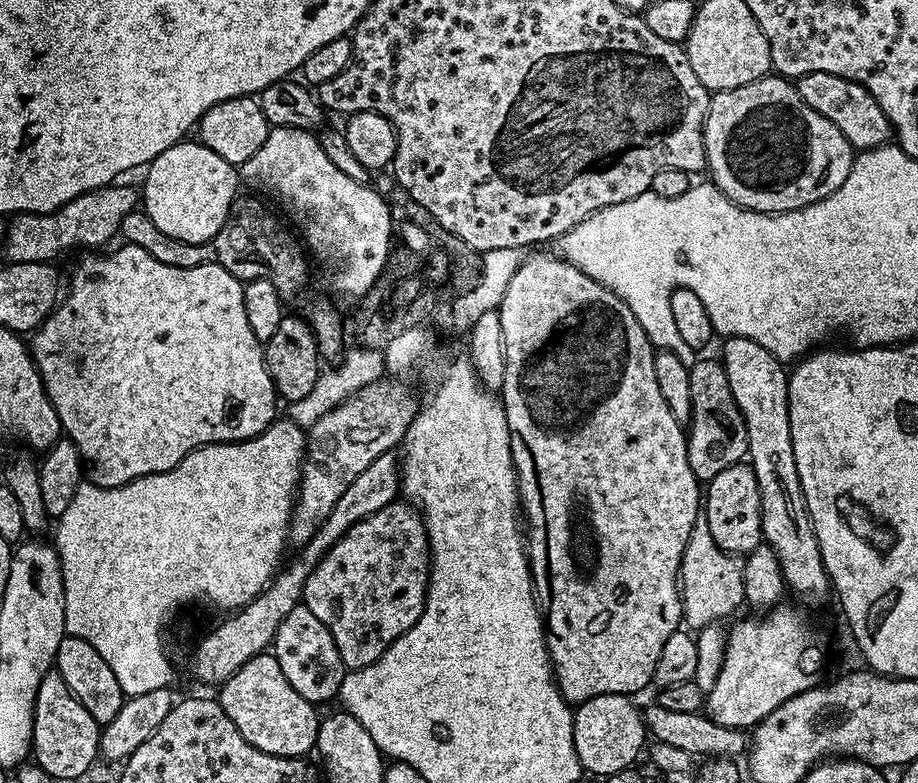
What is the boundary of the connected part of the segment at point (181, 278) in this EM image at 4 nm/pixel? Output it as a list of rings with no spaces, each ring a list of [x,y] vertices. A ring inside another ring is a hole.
[[[127,242],[121,243],[121,248],[113,250],[109,256],[100,256],[104,254],[84,254],[80,261],[76,264],[76,269],[72,272],[72,281],[67,281],[66,288],[72,293],[68,297],[65,295],[62,302],[57,303],[52,309],[47,320],[36,329],[30,340],[30,351],[32,361],[36,364],[37,370],[44,383],[46,394],[50,398],[54,410],[58,410],[58,418],[60,419],[60,427],[63,435],[67,439],[74,442],[74,446],[78,446],[80,451],[80,459],[86,465],[86,476],[89,481],[98,486],[106,486],[107,488],[117,488],[123,484],[129,484],[132,480],[137,480],[143,476],[149,476],[155,472],[165,472],[174,466],[178,466],[178,462],[182,462],[182,458],[186,458],[186,454],[190,454],[196,448],[201,448],[207,444],[230,444],[237,440],[250,440],[253,436],[259,436],[260,433],[268,429],[269,424],[277,419],[276,404],[278,405],[278,397],[276,387],[268,373],[268,367],[264,361],[264,350],[262,342],[258,338],[254,338],[254,330],[250,330],[250,321],[246,319],[246,306],[244,305],[244,284],[234,274],[227,272],[222,266],[217,264],[203,264],[202,266],[194,266],[193,268],[179,268],[178,266],[166,266],[166,262],[158,262],[158,258],[153,258],[151,254],[146,254],[146,250],[142,250],[138,246]]]

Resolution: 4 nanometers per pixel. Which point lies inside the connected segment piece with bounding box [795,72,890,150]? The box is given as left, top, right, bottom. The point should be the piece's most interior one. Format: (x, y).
(851, 107)

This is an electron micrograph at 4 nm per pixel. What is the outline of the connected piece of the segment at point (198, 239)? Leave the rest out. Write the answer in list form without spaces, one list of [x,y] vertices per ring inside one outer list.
[[[181,142],[162,150],[158,158],[147,165],[144,176],[144,204],[142,211],[170,238],[201,244],[212,240],[228,217],[233,200],[238,195],[238,172],[214,150],[199,142]]]

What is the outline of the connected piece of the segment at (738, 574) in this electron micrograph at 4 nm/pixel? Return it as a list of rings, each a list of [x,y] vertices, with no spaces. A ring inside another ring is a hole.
[[[699,516],[694,522],[690,542],[686,542],[684,561],[680,563],[680,587],[684,598],[683,623],[689,629],[699,630],[707,624],[723,621],[739,604],[745,603],[743,570],[735,555],[723,552],[710,534],[706,518]]]

